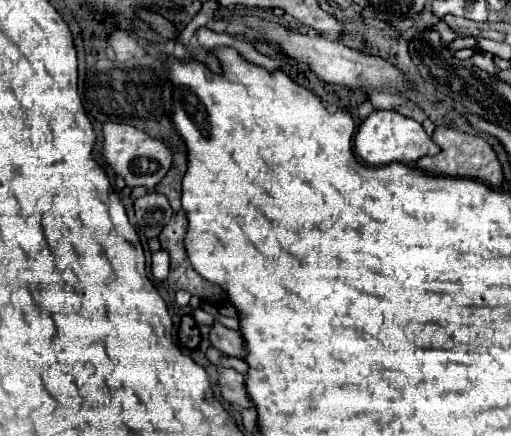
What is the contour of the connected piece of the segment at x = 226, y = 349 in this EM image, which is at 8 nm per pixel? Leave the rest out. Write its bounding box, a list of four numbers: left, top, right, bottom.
[208,323,244,357]

